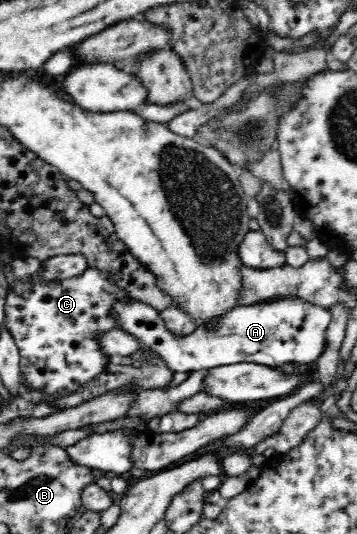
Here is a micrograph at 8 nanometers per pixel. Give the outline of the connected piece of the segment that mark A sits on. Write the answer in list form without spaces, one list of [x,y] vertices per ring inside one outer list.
[[[299,298],[235,307],[227,311],[215,327],[195,328],[187,337],[176,337],[169,332],[160,312],[138,300],[115,303],[112,314],[119,320],[119,328],[135,336],[143,347],[157,353],[173,373],[206,371],[233,363],[259,363],[281,368],[292,362],[297,368],[311,369],[325,351],[326,331],[331,323],[331,311]]]

